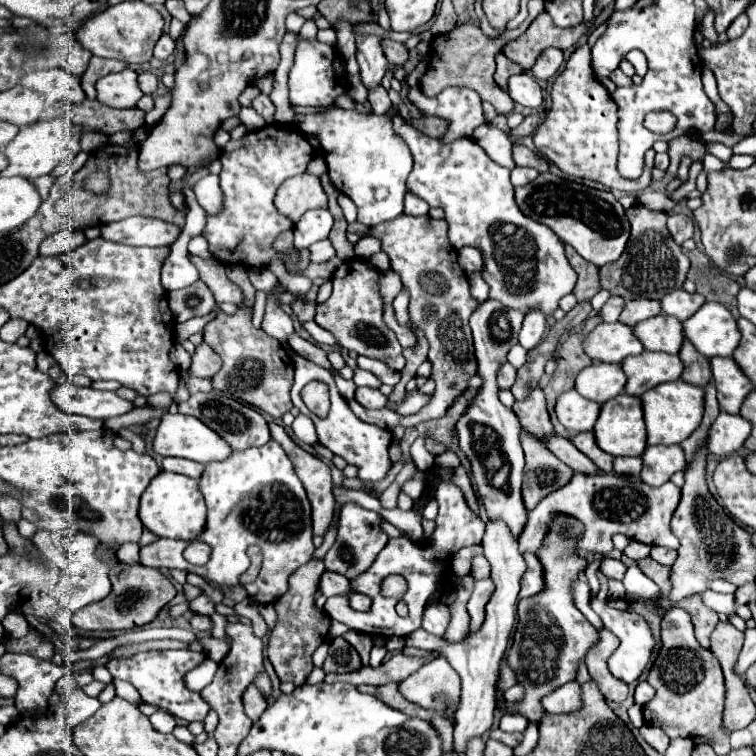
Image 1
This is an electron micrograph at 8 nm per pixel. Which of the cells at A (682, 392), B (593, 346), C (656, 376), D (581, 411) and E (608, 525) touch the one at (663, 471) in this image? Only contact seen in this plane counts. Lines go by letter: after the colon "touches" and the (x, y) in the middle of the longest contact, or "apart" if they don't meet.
A: touches (663, 444)
B: apart
C: apart
D: apart
E: touches (651, 485)

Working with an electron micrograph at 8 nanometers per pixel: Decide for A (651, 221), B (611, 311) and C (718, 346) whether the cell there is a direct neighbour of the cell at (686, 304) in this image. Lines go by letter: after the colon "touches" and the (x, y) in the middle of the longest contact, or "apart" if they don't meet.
A: touches (669, 292)
B: apart
C: touches (693, 313)

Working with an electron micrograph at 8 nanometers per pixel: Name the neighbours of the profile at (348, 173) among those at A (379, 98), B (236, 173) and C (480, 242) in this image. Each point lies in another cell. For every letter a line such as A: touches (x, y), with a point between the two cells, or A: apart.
A: touches (377, 114)
B: touches (299, 130)
C: touches (407, 147)

